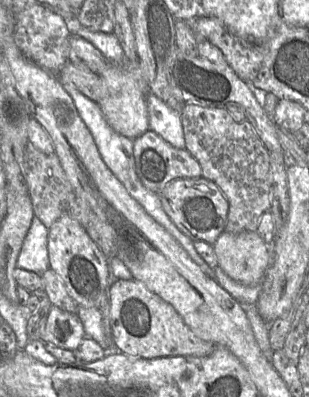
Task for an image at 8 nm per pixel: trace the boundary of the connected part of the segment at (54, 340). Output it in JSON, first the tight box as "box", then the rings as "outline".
{"box":[41,307,86,351],"outline":[[[51,307],[46,317],[41,341],[76,351],[84,338],[86,338],[84,327],[76,313]]]}

